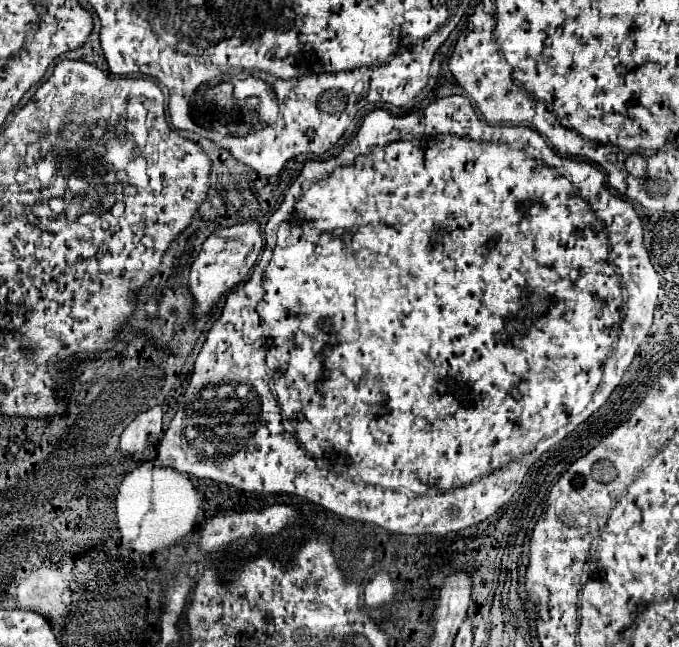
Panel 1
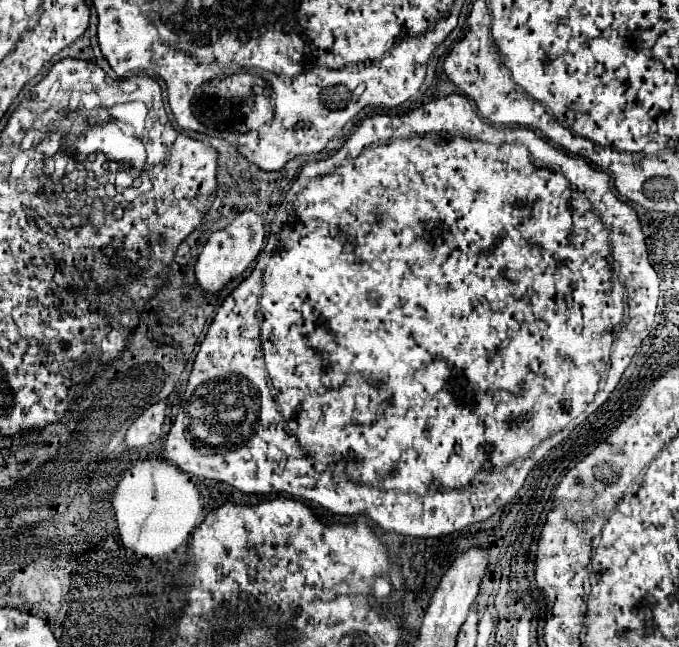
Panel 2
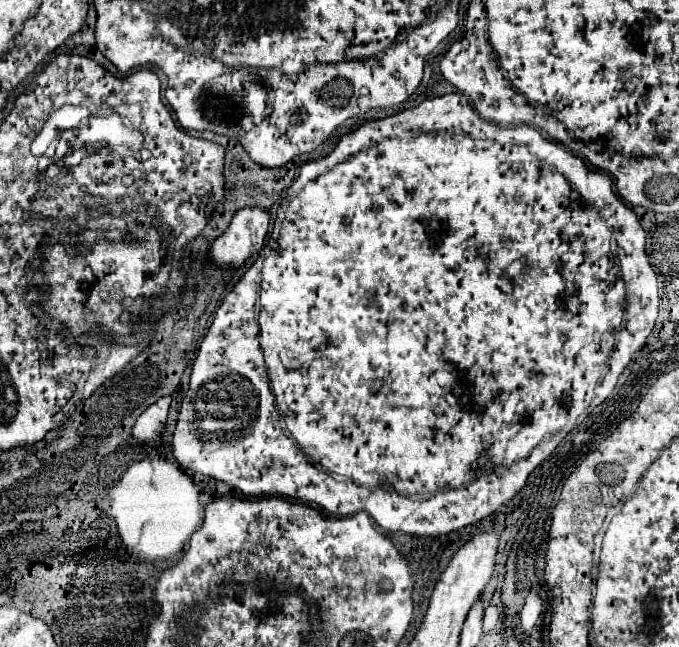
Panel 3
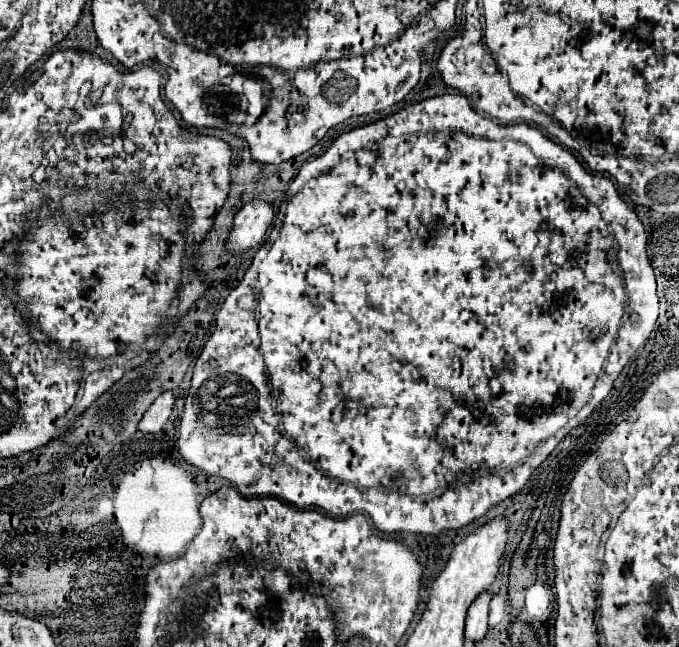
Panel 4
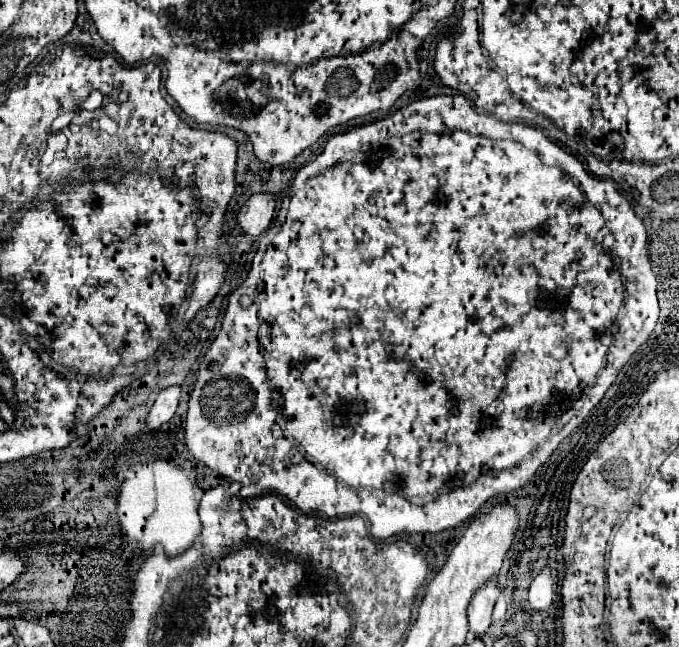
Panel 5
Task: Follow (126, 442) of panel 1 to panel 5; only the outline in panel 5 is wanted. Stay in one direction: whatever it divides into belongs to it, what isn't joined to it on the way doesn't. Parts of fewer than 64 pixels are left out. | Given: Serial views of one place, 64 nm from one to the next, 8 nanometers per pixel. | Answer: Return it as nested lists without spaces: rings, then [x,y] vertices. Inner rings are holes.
[[[170,386],[158,394],[158,398],[156,398],[156,402],[148,414],[148,424],[152,428],[160,428],[162,424],[166,424],[176,414],[180,394],[182,394],[180,386]]]

